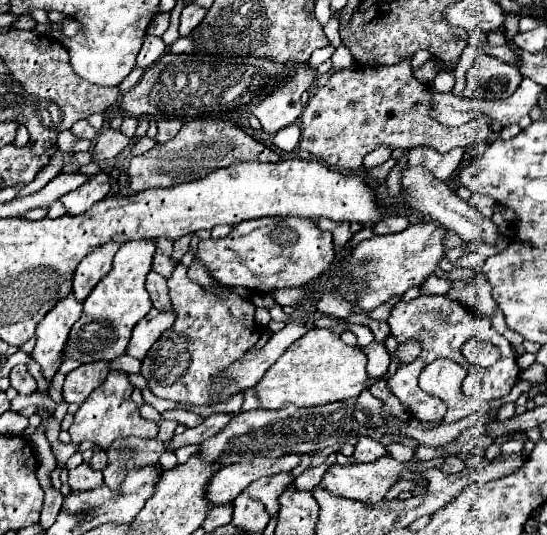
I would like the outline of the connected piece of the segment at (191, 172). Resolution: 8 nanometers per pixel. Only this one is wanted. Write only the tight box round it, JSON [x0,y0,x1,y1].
[128,120,280,192]

